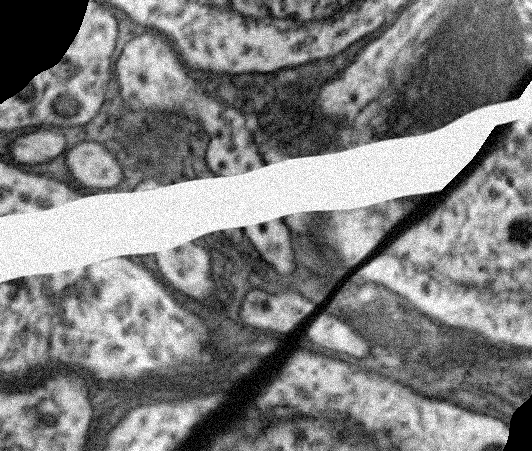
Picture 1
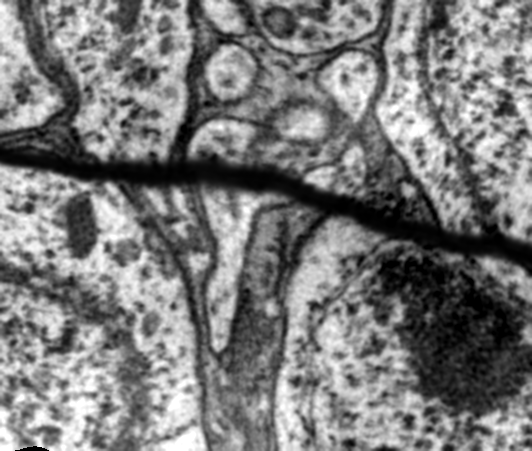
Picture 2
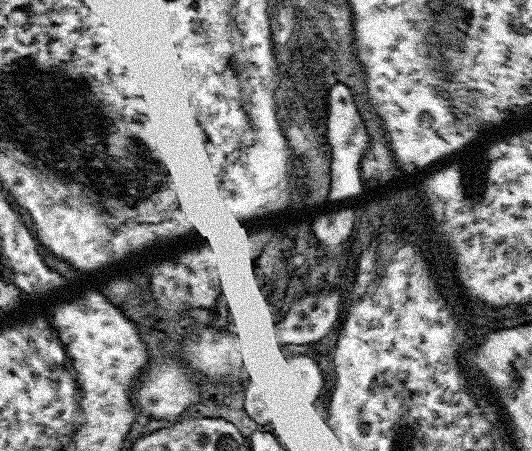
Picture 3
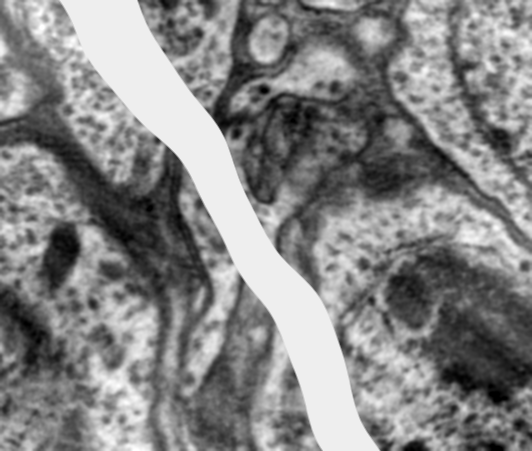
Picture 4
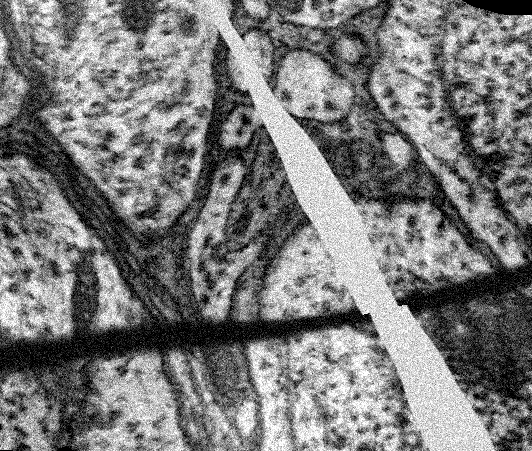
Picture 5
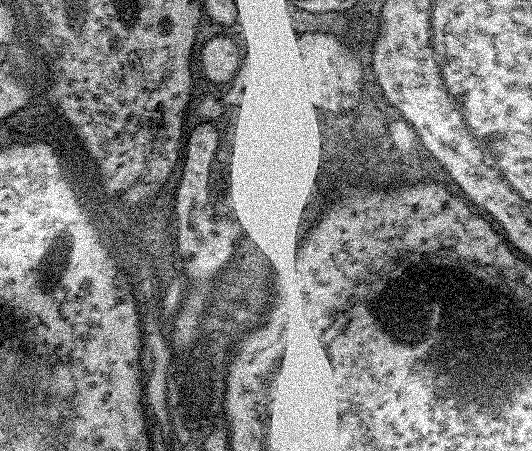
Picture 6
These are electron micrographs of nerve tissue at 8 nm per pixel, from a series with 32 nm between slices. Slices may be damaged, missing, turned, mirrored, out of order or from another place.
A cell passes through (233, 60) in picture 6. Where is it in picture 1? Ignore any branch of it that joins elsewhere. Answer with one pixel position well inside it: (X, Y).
(94, 168)

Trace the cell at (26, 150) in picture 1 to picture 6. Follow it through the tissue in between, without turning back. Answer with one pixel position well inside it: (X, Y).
(218, 4)

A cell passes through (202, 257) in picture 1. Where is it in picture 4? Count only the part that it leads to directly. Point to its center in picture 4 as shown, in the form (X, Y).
(318, 70)

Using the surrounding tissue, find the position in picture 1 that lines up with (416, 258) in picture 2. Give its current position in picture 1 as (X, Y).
(382, 105)

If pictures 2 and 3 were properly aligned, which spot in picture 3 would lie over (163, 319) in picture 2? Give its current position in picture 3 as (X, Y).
(412, 121)

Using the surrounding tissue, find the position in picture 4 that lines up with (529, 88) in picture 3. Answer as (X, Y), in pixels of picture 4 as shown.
(0, 409)

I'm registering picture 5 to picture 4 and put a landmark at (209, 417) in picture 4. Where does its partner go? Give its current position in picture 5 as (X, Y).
(217, 365)

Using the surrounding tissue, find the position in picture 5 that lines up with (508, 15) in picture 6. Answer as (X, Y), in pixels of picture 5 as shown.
(524, 45)

